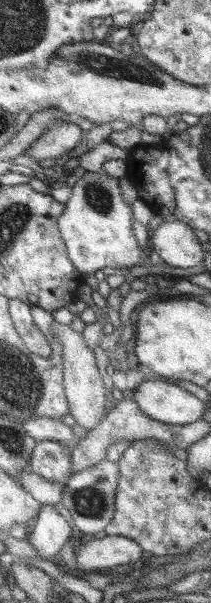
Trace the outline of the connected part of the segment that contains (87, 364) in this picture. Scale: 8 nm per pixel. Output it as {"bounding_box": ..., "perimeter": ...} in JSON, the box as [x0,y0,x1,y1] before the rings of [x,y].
{"bounding_box":[53,322,110,430],"perimeter":[[[54,322],[53,331],[63,346],[65,355],[65,386],[70,402],[70,421],[90,430],[105,417],[105,406],[110,400],[106,390],[107,383],[104,383],[96,365],[94,351],[86,346],[82,333],[72,330],[70,326],[58,324],[58,322]]]}

